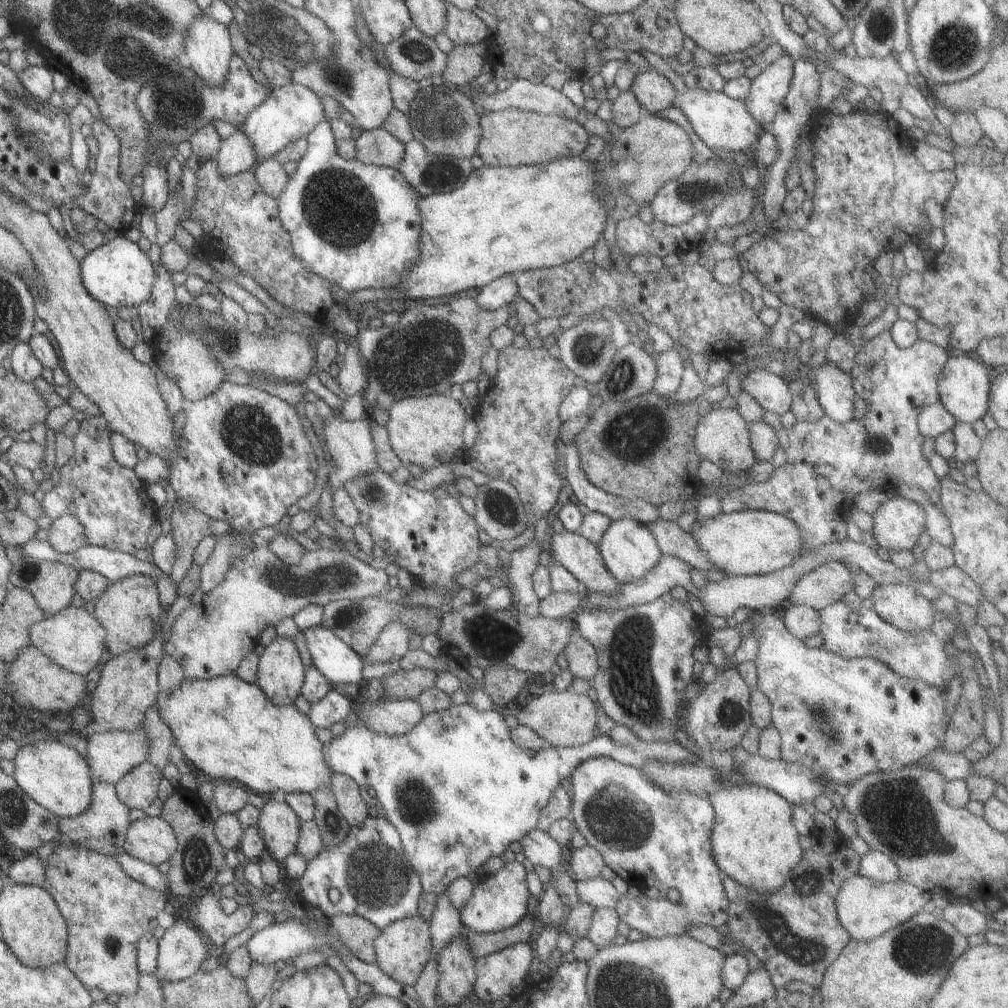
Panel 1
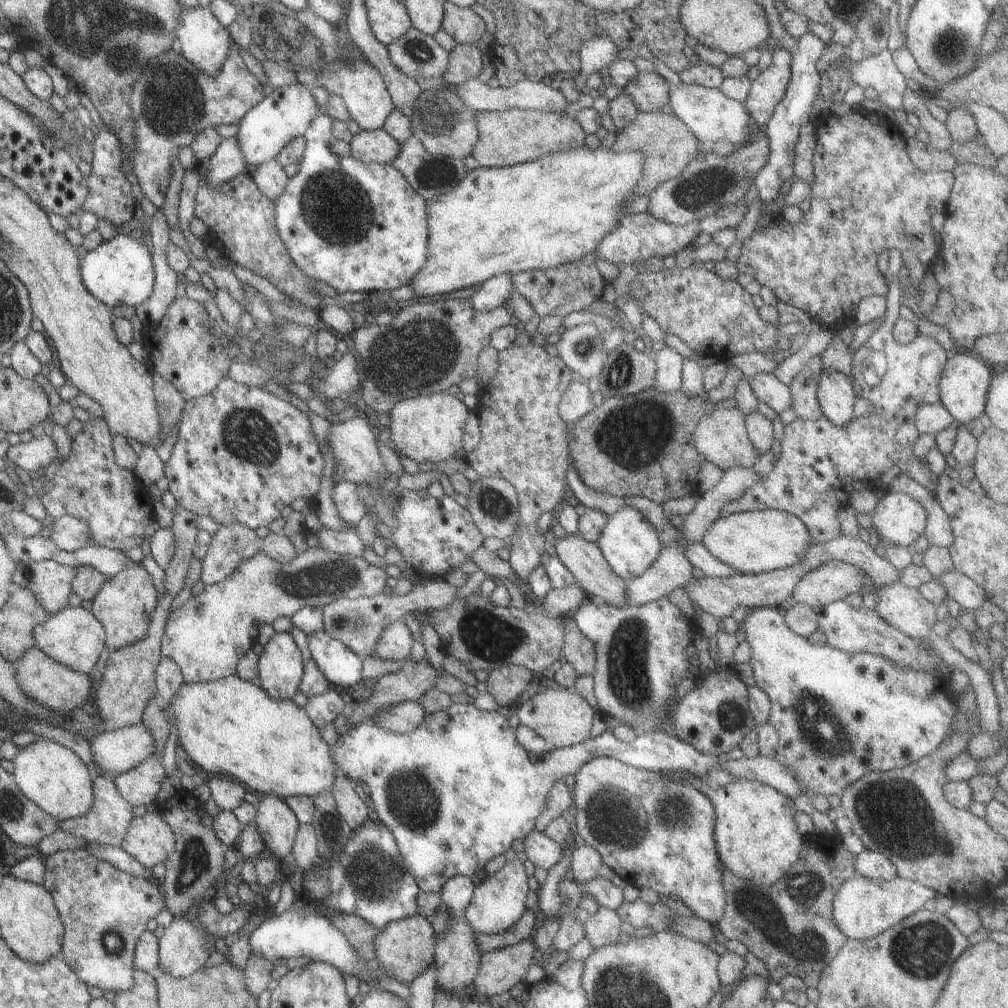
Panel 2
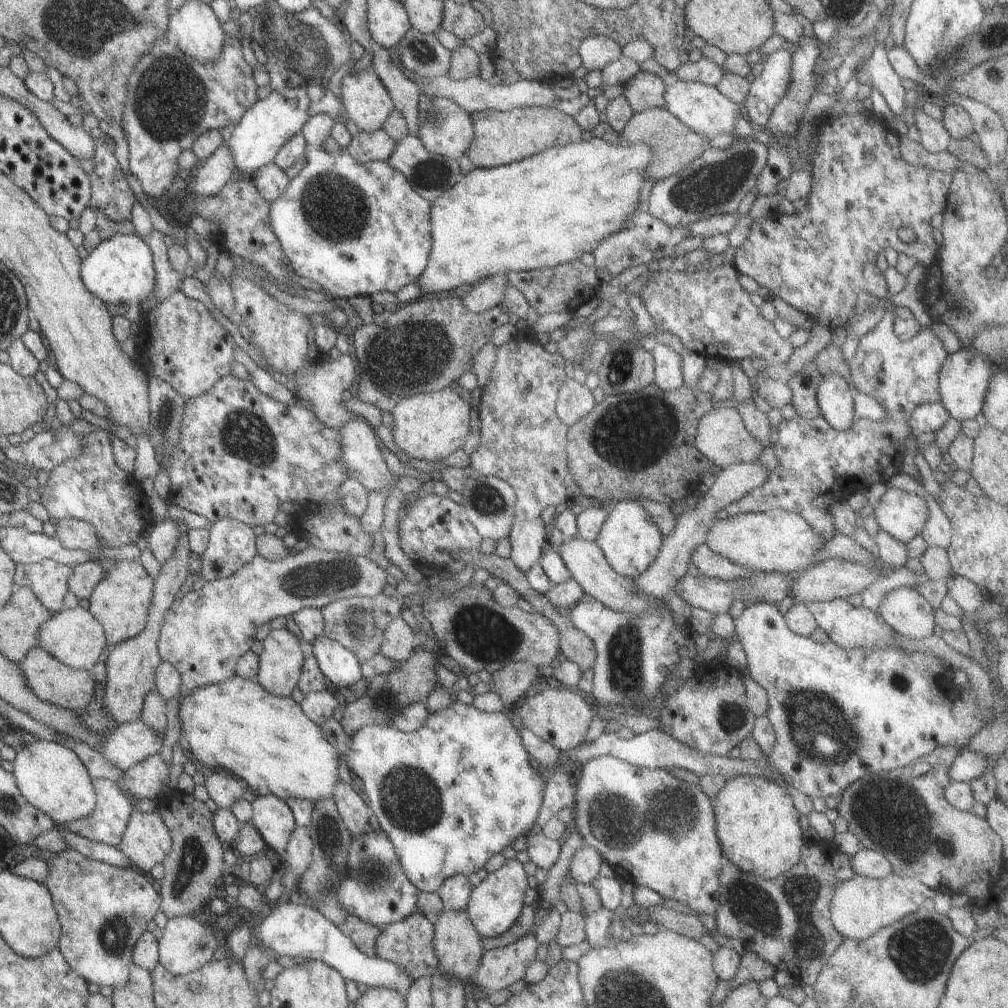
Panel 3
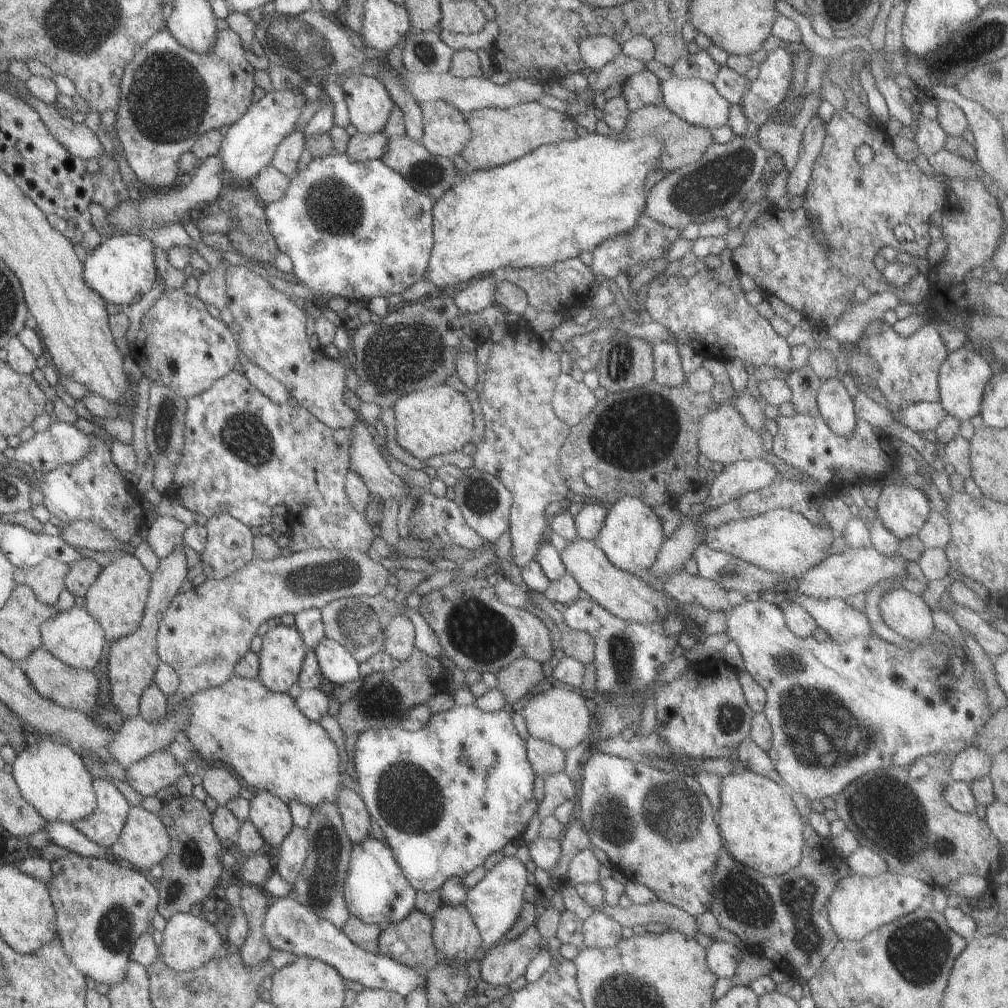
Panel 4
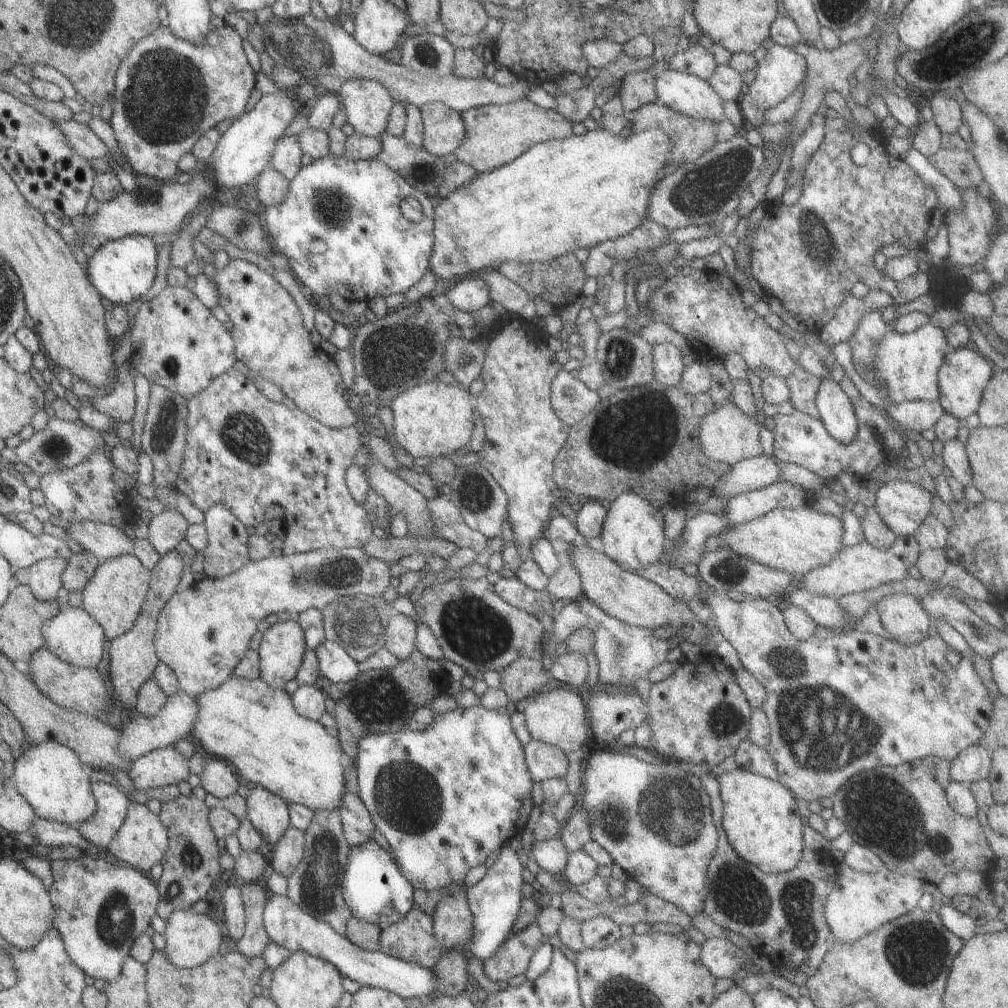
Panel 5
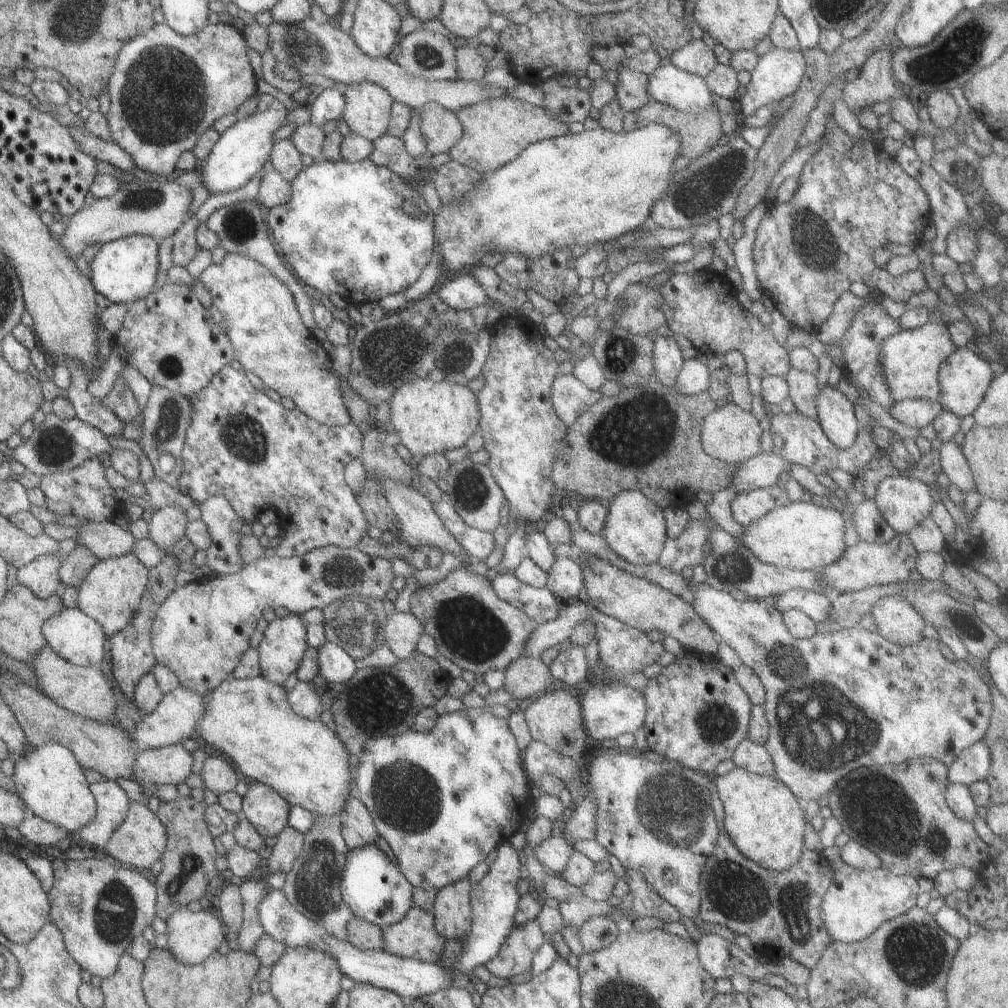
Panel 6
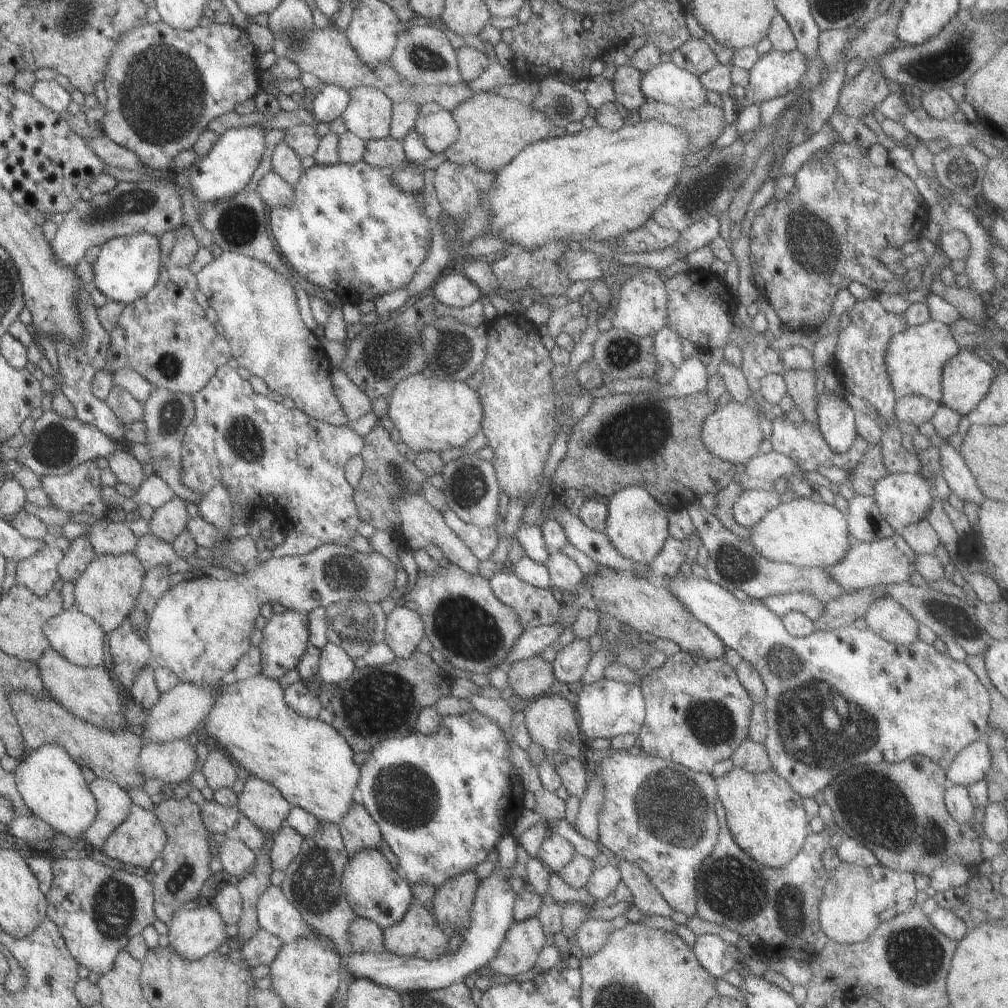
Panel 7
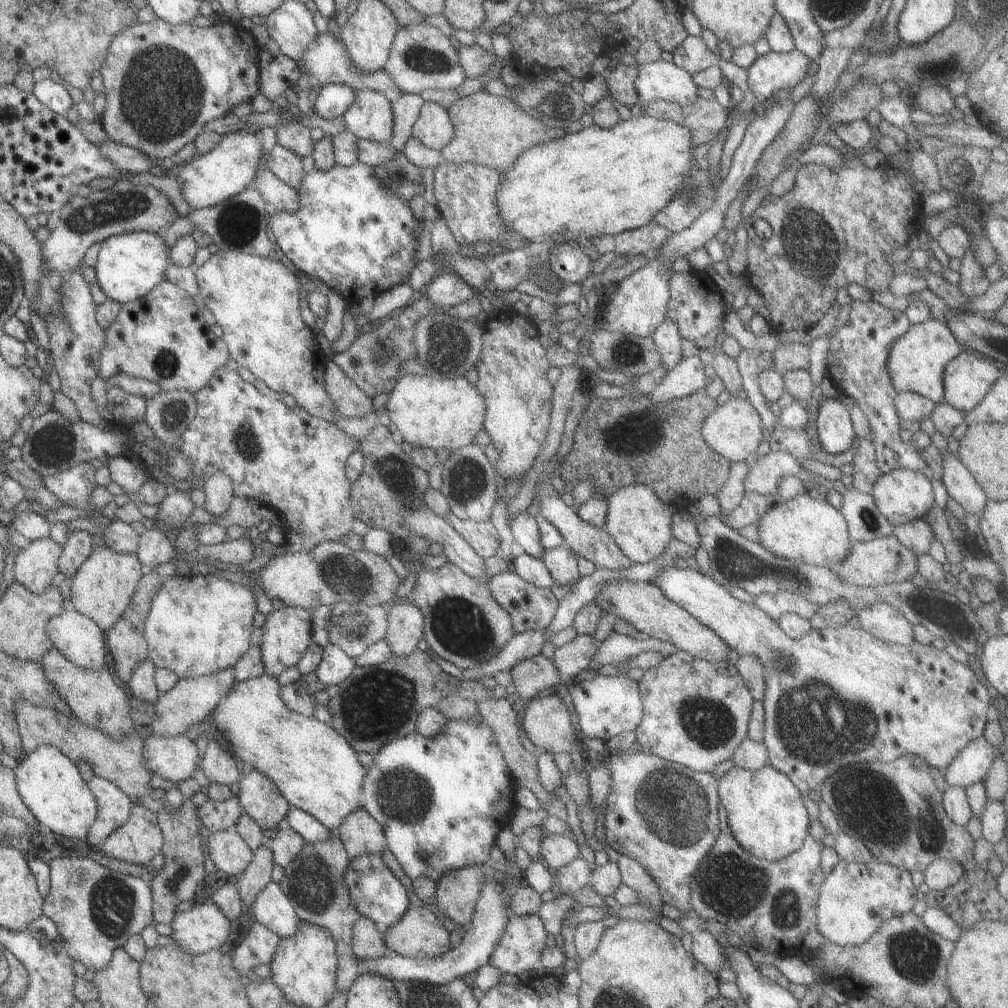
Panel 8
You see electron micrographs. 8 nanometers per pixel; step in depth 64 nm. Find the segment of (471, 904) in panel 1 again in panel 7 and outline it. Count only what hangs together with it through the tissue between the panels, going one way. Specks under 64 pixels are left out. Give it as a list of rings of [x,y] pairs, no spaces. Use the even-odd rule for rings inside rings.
[[[508,833],[497,842],[495,848],[499,856],[496,862],[498,866],[491,874],[479,880],[471,908],[471,921],[468,928],[461,932],[464,939],[456,952],[444,954],[434,960],[426,960],[394,954],[386,950],[381,953],[350,951],[343,958],[345,970],[356,979],[368,979],[377,982],[403,995],[410,991],[443,989],[455,981],[466,981],[472,972],[479,972],[483,966],[487,966],[490,959],[494,958],[506,933],[515,921],[513,908],[516,893],[507,880],[508,877],[512,876],[510,872],[517,862],[517,845],[514,839],[514,836]],[[270,884],[258,899],[256,908],[257,921],[261,928],[271,935],[277,936],[283,943],[294,942],[315,932],[315,929],[304,920],[300,911],[284,896],[280,887]]]

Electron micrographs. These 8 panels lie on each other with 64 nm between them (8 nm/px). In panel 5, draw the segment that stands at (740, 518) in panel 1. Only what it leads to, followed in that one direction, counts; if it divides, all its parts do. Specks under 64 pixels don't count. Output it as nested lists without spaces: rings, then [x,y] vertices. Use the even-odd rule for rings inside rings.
[[[806,504],[801,509],[778,507],[742,525],[733,525],[733,530],[724,529],[717,535],[709,536],[704,550],[730,547],[735,553],[761,565],[802,577],[832,560],[842,548],[842,533],[840,519],[820,514],[813,505]]]

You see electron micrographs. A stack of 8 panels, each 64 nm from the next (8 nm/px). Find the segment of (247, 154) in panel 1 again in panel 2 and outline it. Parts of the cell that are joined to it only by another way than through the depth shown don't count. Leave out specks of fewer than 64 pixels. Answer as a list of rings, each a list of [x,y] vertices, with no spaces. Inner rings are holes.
[[[232,136],[223,138],[216,152],[207,161],[199,162],[195,170],[204,171],[207,183],[218,186],[236,175],[249,172],[249,167],[239,149],[237,138]]]

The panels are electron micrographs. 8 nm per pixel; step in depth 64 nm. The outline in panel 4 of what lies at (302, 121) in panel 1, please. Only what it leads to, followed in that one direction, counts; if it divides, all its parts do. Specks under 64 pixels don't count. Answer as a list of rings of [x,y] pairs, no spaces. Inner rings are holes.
[[[272,90],[258,102],[252,103],[242,118],[229,125],[218,152],[228,176],[228,183],[251,182],[256,174],[271,164],[278,145],[295,131],[305,104],[308,104],[308,100],[300,90]]]

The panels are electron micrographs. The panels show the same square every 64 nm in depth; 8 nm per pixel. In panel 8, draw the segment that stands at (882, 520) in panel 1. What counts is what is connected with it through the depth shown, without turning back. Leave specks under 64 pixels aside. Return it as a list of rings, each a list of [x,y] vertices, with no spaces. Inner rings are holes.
[[[894,469],[880,475],[874,483],[871,495],[876,501],[878,510],[893,526],[925,518],[935,504],[931,480],[924,473],[912,469]]]

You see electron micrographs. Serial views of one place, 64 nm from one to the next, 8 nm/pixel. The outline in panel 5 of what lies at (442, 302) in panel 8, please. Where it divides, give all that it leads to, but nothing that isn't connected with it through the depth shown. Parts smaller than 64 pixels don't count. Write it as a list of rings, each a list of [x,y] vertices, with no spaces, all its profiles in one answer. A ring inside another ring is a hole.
[[[478,274],[457,280],[445,295],[454,307],[469,313],[485,307],[491,299],[487,282]]]

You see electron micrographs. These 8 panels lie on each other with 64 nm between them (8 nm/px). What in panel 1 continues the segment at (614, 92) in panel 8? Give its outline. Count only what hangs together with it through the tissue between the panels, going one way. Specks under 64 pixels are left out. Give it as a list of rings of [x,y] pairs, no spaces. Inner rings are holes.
[[[654,69],[639,72],[635,76],[630,92],[650,115],[658,115],[670,108],[678,93],[672,82]]]

